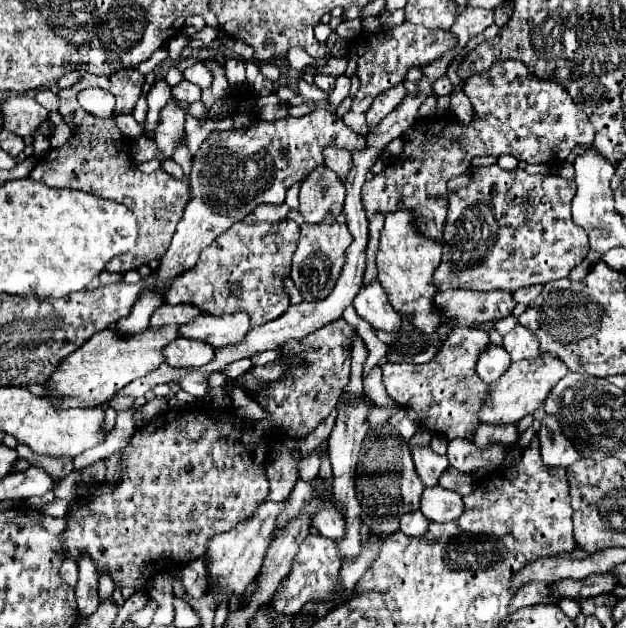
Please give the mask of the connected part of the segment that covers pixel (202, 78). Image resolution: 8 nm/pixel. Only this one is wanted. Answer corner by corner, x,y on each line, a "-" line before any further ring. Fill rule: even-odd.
197,62
193,66
189,66
185,72
183,72
185,80
197,84
199,88
207,88
211,84
211,72
205,68
203,62

